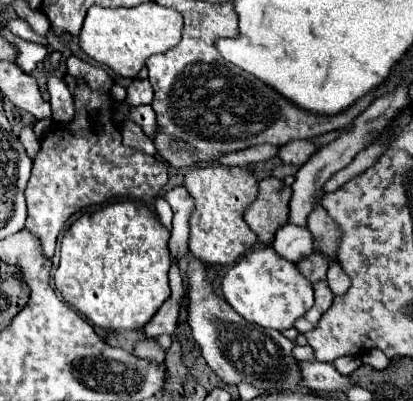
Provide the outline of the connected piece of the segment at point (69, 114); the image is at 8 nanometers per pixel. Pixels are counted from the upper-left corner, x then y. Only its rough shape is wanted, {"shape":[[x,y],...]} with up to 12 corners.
{"shape":[[50,77],[52,119],[68,123],[74,99],[64,79]]}

